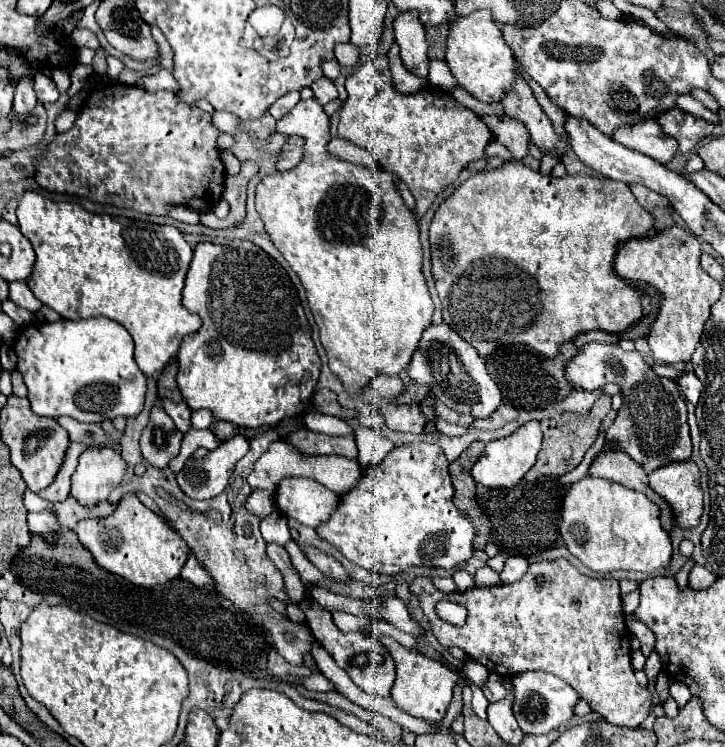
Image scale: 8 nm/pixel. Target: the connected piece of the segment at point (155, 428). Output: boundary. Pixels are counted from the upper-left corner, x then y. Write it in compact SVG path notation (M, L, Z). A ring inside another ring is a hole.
M160 405L152 409L150 423L140 439L144 459L152 467L164 469L180 453L180 443L182 443L182 433L176 431L168 413Z

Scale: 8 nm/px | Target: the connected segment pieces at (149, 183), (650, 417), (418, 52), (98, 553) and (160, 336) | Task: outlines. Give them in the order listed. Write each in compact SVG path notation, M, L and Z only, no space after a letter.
M120 87L116 93L94 93L88 97L74 127L56 135L48 153L36 163L34 179L48 191L66 191L98 203L130 207L140 213L166 215L168 203L210 211L224 189L224 165L216 149L216 137L218 131L210 125L210 113L180 103L174 93L146 93L138 87Z
M588 343L566 363L564 371L572 389L594 391L606 383L622 387L624 403L614 425L606 429L606 439L616 441L636 463L644 467L646 473L652 473L672 461L690 459L692 441L686 421L686 401L682 399L676 383L672 379L656 377L636 351L628 353L618 343Z
M416 11L400 13L394 19L394 35L396 43L400 45L400 57L404 61L404 67L424 79L428 75L428 45L424 39L424 25L420 23Z
M124 493L116 511L108 517L82 519L76 525L80 543L90 549L96 563L110 573L116 573L134 585L154 587L176 579L188 559L188 545L176 531L156 513L140 503L136 493Z
M24 195L18 205L18 227L30 239L36 251L34 271L28 279L32 293L64 319L108 317L124 325L136 345L136 361L146 377L158 377L176 355L186 335L194 335L202 321L182 305L182 289L192 259L192 247L172 225L150 225L128 217L90 213L72 201L42 199L42 195Z

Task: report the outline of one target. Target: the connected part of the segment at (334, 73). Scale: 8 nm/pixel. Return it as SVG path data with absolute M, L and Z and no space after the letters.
M336 60L324 61L321 65L321 68L323 75L328 77L333 82L340 75L341 67Z

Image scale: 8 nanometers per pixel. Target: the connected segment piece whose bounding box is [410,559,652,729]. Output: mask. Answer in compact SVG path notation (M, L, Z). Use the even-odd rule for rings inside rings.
M556 559L532 563L526 575L510 585L500 583L494 587L472 587L460 593L442 593L428 581L428 577L414 577L414 581L410 583L410 591L418 597L420 607L428 617L430 625L434 627L434 635L440 645L462 649L470 659L482 663L490 673L502 677L512 677L524 671L552 673L572 685L578 695L592 707L592 711L602 715L612 725L636 729L650 713L652 695L648 689L642 689L638 685L630 665L630 635L624 623L620 587L616 579L594 579L582 575L570 561ZM538 577L542 577L544 581L538 583ZM442 599L466 607L468 617L464 627L454 627L450 623L440 621L440 617L436 615L436 603Z

